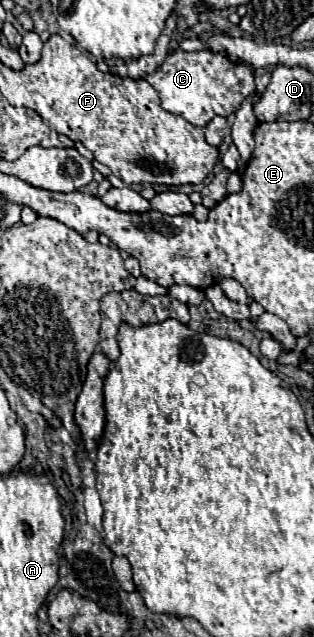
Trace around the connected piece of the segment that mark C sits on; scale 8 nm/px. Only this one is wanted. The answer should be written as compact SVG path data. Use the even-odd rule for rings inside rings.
M177 50L167 56L163 66L147 76L147 82L159 92L161 106L185 118L193 126L205 128L213 116L229 116L237 112L245 98L257 102L261 96L255 90L253 70L245 68L245 64L233 64L225 56L203 50L203 52L183 52Z

